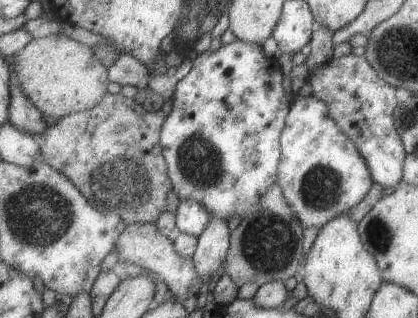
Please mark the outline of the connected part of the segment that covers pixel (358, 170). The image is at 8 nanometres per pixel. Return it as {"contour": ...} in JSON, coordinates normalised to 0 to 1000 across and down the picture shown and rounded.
{"contour":[[[749,296],[739,305],[715,299],[715,305],[701,308],[682,399],[672,415],[670,459],[675,484],[665,513],[663,579],[672,588],[682,638],[701,664],[701,682],[711,682],[711,695],[720,701],[725,720],[758,714],[766,723],[799,682],[835,670],[842,651],[873,626],[873,613],[888,601],[888,588],[897,575],[854,456],[811,406],[806,381],[797,381],[797,368],[787,368],[787,336],[778,318],[758,311]]]}

